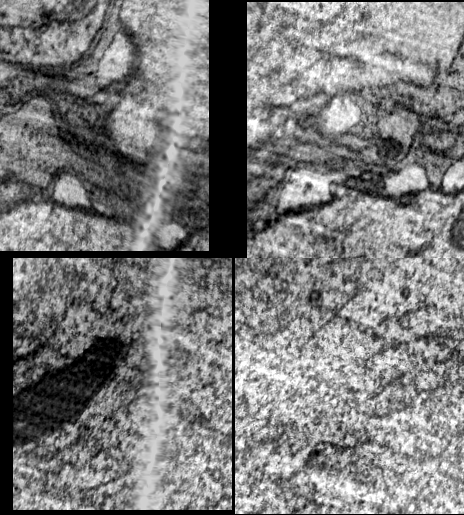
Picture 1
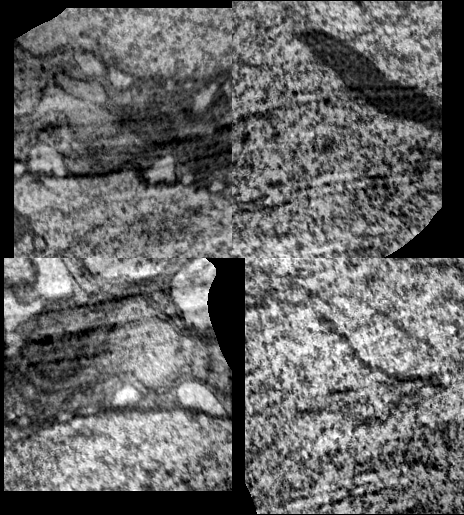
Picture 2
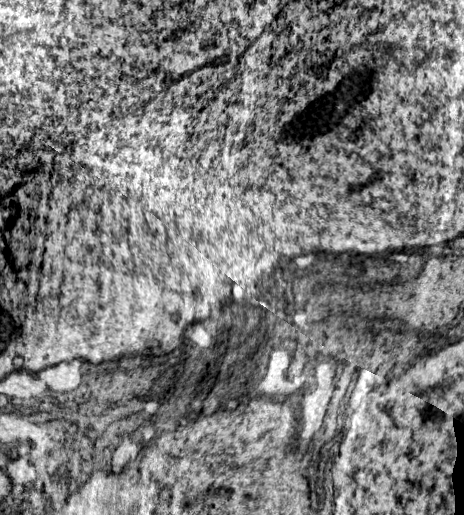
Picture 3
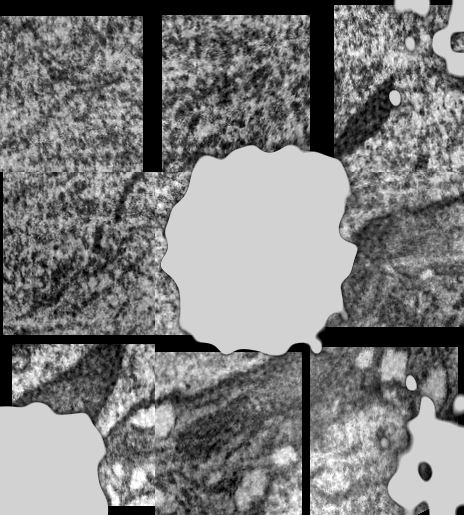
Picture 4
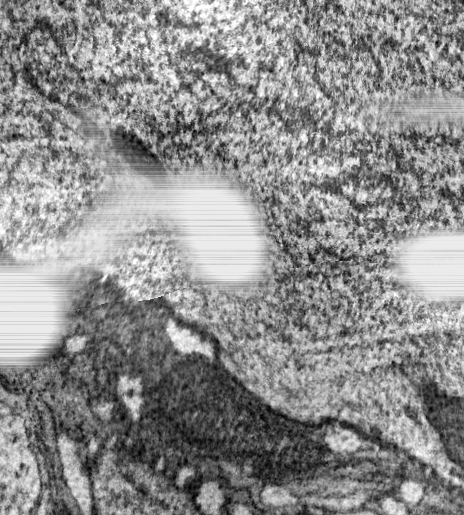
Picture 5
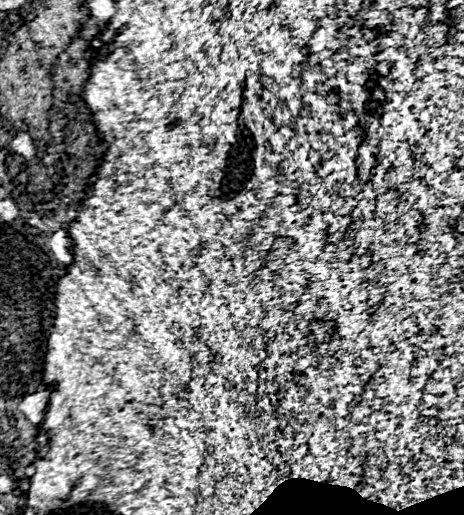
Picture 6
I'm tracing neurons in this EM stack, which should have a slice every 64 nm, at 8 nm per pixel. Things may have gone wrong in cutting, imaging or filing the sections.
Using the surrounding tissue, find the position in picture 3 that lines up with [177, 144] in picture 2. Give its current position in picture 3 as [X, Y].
[209, 349]

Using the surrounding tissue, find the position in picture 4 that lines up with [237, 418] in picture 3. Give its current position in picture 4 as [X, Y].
[364, 405]

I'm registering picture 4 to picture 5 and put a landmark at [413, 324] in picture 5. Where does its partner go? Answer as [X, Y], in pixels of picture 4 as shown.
[89, 309]

